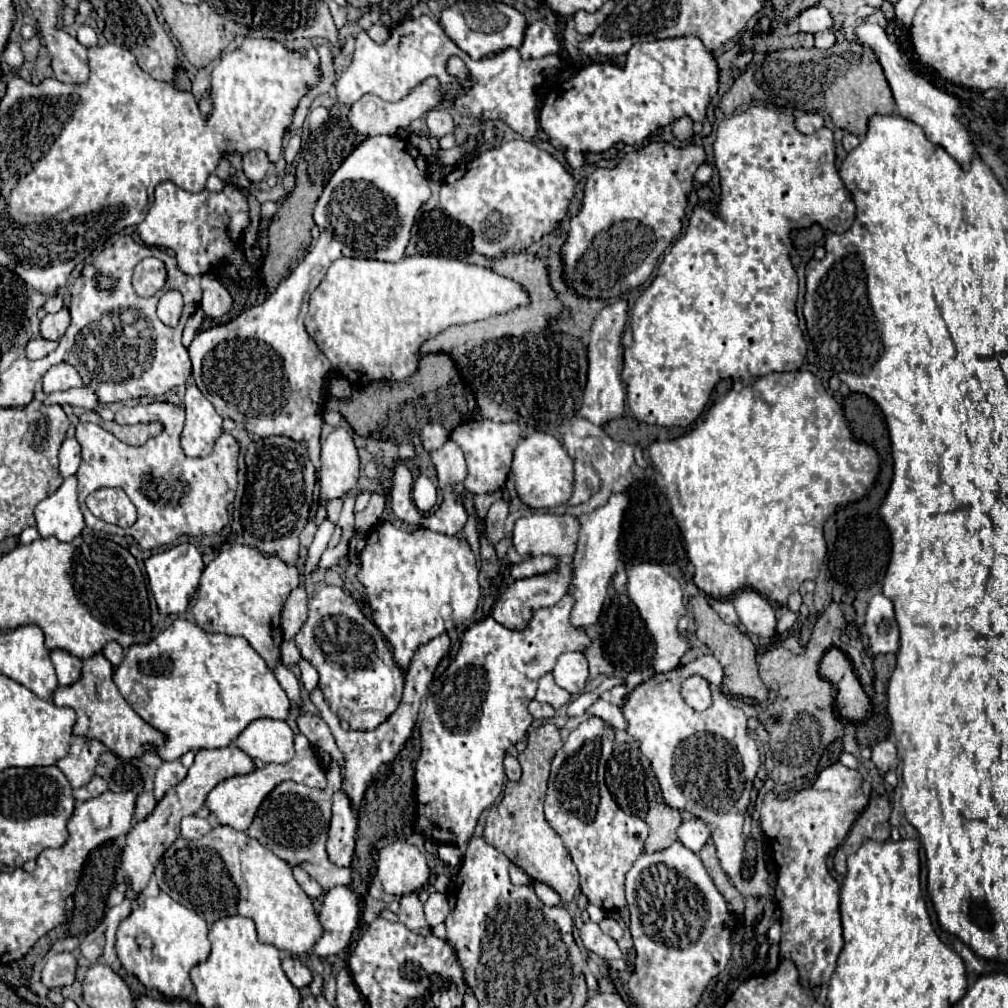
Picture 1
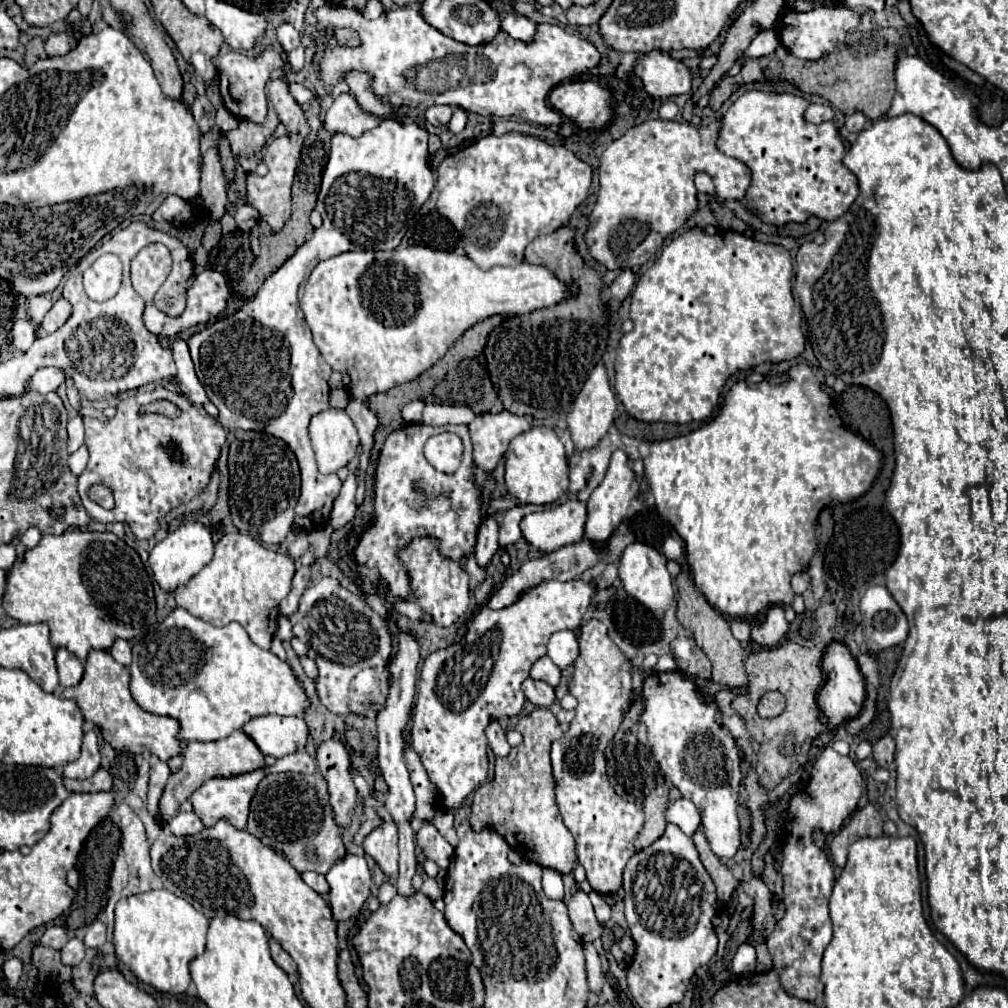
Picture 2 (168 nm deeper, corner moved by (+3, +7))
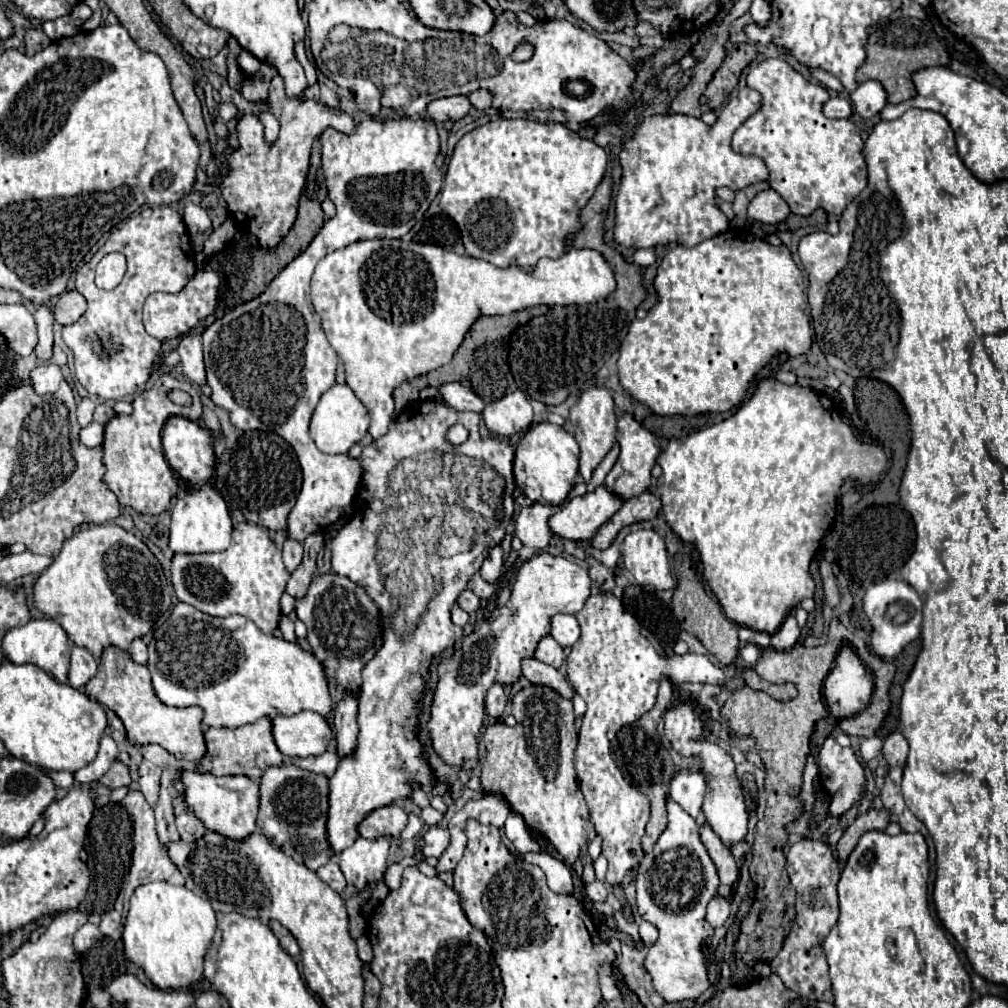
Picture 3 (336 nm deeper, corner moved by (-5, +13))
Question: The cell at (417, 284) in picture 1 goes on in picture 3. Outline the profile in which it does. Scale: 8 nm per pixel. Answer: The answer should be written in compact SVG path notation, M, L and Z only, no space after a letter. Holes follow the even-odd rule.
M370 239L356 241L320 259L312 275L310 297L332 349L344 361L346 383L366 405L371 420L368 432L373 439L378 439L388 432L394 417L392 391L406 379L420 377L450 363L466 331L480 315L508 315L534 305L592 305L608 297L614 289L614 271L602 253L594 249L570 249L560 259L542 259L532 273L524 273L518 267L498 269L488 261L456 255L440 245ZM364 283L372 283L374 309L366 303L368 295L364 293Z

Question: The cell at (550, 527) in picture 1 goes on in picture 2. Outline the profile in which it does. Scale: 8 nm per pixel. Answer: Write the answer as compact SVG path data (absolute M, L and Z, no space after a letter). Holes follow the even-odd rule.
M566 501L554 509L530 513L522 519L522 537L542 553L552 553L584 537L586 503Z

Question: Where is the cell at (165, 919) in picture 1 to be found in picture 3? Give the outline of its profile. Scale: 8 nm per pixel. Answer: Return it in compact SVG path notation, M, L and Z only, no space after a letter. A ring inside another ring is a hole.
M154 881L140 885L126 917L122 941L126 957L144 969L158 989L182 989L202 977L202 961L216 931L216 915L208 901L186 887Z

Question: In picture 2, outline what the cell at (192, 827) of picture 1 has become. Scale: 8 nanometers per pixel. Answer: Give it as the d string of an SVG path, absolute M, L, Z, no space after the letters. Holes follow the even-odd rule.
M178 813L170 823L168 823L170 831L178 837L184 837L184 835L196 835L198 831L204 829L200 817L196 813Z

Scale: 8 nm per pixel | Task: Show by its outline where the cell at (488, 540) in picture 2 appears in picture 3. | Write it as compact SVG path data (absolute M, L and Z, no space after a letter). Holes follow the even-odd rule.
M494 547L490 551L490 555L484 559L482 563L482 569L480 569L480 575L484 581L496 585L498 579L500 579L500 573L502 573L502 547Z

